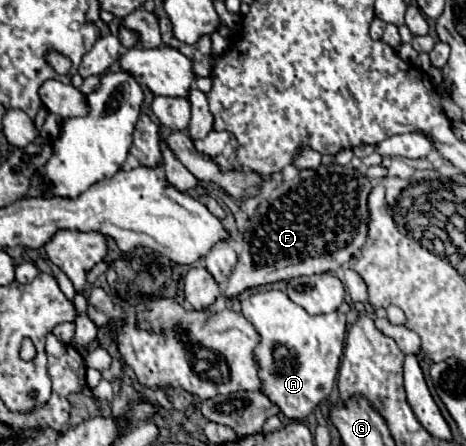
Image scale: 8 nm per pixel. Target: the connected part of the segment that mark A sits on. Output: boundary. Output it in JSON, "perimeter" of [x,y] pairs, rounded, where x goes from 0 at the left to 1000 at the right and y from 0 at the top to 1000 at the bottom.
{"perimeter":[[[552,650],[517,673],[517,704],[547,731],[560,767],[543,785],[560,879],[620,942],[655,942],[715,874],[745,726],[740,704],[706,700],[667,709],[603,650]]]}

